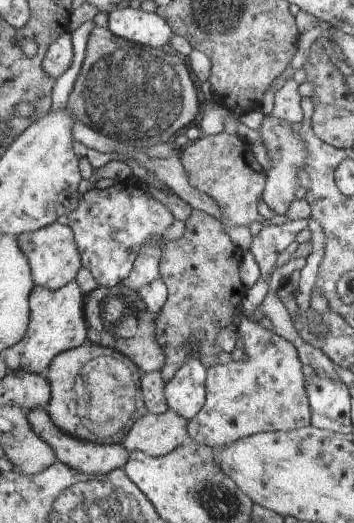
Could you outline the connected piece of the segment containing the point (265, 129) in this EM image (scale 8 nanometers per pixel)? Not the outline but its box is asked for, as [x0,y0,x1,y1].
[257,115,306,214]

